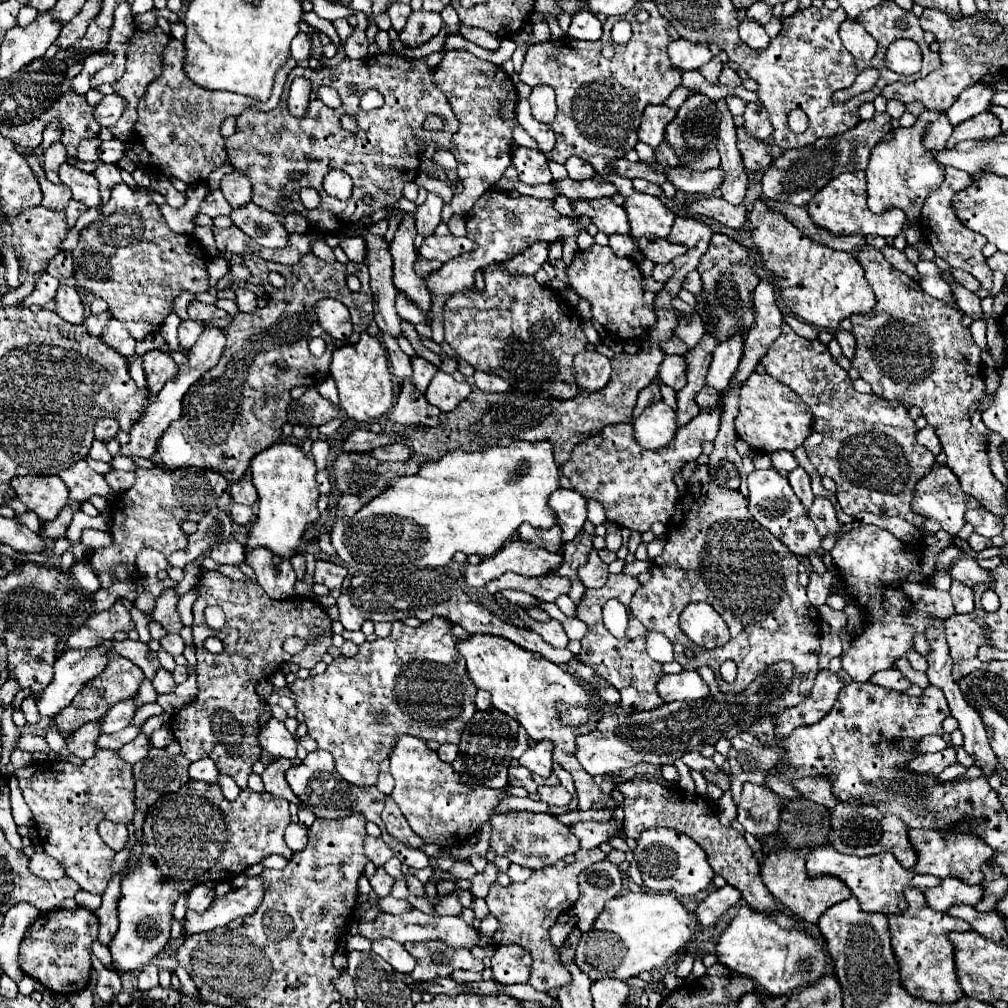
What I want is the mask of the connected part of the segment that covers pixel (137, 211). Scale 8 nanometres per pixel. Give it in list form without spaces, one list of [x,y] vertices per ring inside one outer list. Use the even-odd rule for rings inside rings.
[[[126,183],[116,185],[112,189],[110,201],[104,205],[100,219],[96,219],[90,227],[82,229],[80,243],[72,251],[72,255],[74,277],[78,279],[78,285],[96,297],[102,297],[108,303],[110,313],[128,325],[130,335],[136,341],[142,341],[146,335],[160,329],[162,321],[170,313],[172,301],[180,295],[180,291],[188,289],[192,293],[202,293],[208,289],[204,251],[192,241],[192,237],[178,235],[166,225],[160,207],[152,201],[150,191],[144,187],[132,189]]]

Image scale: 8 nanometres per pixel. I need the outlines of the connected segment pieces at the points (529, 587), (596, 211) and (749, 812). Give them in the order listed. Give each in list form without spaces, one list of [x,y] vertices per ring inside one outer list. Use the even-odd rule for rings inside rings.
[[[514,573],[502,575],[502,579],[494,579],[494,583],[488,583],[486,591],[488,593],[498,593],[504,589],[516,589],[530,593],[532,597],[538,597],[542,601],[556,601],[560,595],[568,595],[570,591],[570,579],[560,577],[560,575],[550,575],[550,577],[520,577]]]
[[[610,197],[592,201],[572,201],[572,209],[576,211],[576,215],[586,215],[594,219],[594,225],[608,237],[616,233],[630,235],[630,221],[626,209],[622,205],[616,205]]]
[[[744,783],[738,805],[738,823],[754,837],[766,837],[778,831],[780,799],[766,785]]]

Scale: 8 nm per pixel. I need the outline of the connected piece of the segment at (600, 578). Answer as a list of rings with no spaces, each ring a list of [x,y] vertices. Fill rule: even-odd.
[[[590,551],[588,555],[588,561],[578,567],[578,579],[584,587],[602,587],[606,583],[606,577],[608,577],[608,565],[598,557],[596,551]]]

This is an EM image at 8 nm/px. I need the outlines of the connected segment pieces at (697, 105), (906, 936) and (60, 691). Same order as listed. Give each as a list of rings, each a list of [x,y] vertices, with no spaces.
[[[702,93],[692,95],[690,99],[684,101],[684,105],[678,109],[678,115],[674,117],[674,121],[666,127],[666,135],[664,135],[664,139],[672,145],[676,157],[680,159],[682,167],[686,167],[690,171],[708,171],[708,169],[720,167],[720,155],[716,149],[720,117],[722,115],[718,113],[716,103]]]
[[[906,887],[906,901],[908,901],[906,913],[890,915],[892,947],[900,961],[902,985],[914,997],[922,997],[922,999],[934,1001],[934,1003],[954,1003],[964,993],[958,983],[954,945],[948,935],[952,931],[972,931],[972,927],[970,927],[970,923],[964,923],[962,919],[934,911],[926,903],[926,897],[922,895],[922,891],[916,887]]]
[[[102,643],[96,649],[70,649],[54,663],[54,679],[36,701],[42,717],[56,717],[58,711],[66,709],[76,693],[86,685],[88,679],[96,677],[106,665],[106,651],[112,643]]]

